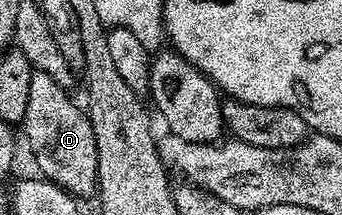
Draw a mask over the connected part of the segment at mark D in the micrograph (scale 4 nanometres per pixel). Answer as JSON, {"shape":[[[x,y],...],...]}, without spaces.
{"shape":[[[35,71],[32,85],[28,85],[28,109],[24,113],[21,126],[26,127],[26,143],[34,154],[34,163],[39,167],[41,178],[50,180],[58,187],[63,187],[75,197],[93,196],[98,189],[98,154],[96,153],[96,137],[92,133],[92,125],[87,112],[82,111],[70,100],[71,92],[60,86],[48,73]]]}

